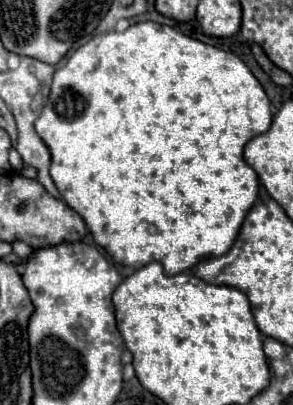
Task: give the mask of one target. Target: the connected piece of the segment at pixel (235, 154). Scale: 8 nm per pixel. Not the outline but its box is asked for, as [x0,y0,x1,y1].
[35,21,273,275]

